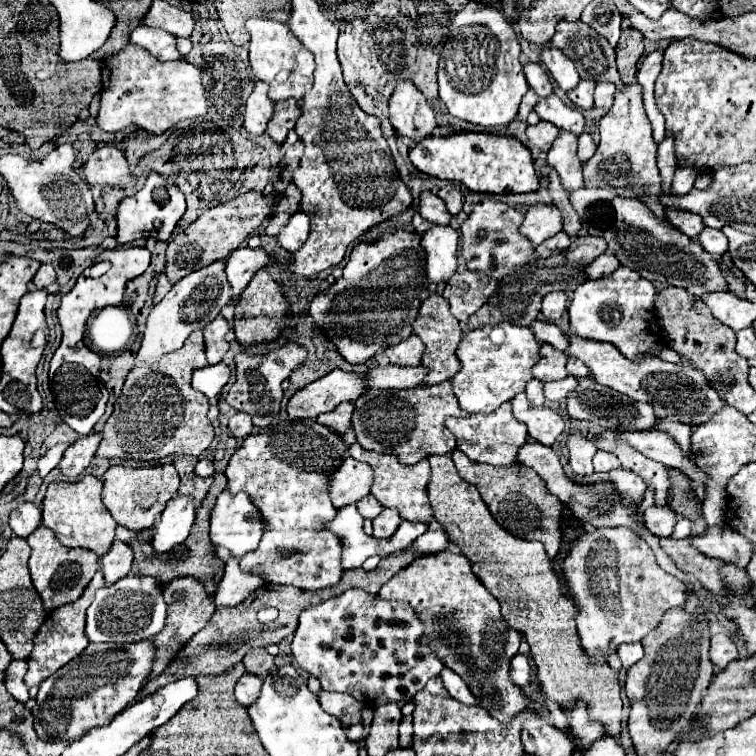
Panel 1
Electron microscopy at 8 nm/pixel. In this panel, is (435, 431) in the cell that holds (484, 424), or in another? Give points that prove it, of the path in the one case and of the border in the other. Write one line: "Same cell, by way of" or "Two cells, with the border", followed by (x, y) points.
Two cells, with the border (456, 449), (456, 438), (453, 436), (453, 433), (445, 426), (445, 418), (448, 418), (449, 416), (468, 418), (471, 417), (471, 414)

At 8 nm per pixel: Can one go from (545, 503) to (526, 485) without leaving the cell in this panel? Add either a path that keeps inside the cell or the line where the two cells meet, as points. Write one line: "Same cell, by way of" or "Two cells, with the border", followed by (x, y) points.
Same cell, by way of (534, 495)

